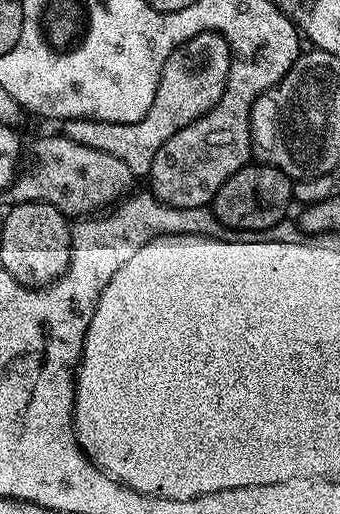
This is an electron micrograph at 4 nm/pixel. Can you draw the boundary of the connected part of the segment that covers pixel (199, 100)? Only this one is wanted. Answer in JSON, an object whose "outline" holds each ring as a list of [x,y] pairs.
{"outline":[[[201,32],[189,38],[185,43],[175,48],[163,66],[163,73],[153,98],[153,106],[145,114],[145,118],[135,120],[132,124],[114,124],[104,120],[65,120],[61,124],[61,134],[73,142],[81,142],[81,146],[93,146],[93,150],[105,150],[105,154],[113,154],[113,158],[121,158],[125,166],[136,178],[143,178],[151,172],[157,150],[186,124],[191,124],[199,116],[204,116],[208,110],[214,108],[223,96],[227,85],[228,74],[231,72],[231,47],[218,32]]]}

